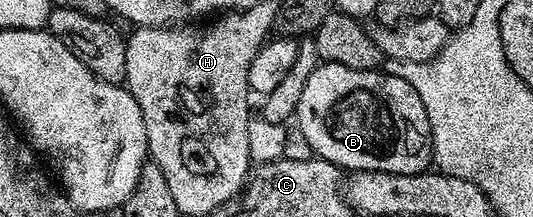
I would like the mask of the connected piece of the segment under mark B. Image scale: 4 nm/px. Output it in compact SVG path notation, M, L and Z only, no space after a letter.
M323 62L317 63L314 74L310 74L310 78L306 78L306 82L298 94L294 124L305 135L306 142L310 144L313 153L319 159L335 164L341 170L353 170L355 172L386 171L393 172L394 174L416 175L419 172L429 171L430 165L433 163L432 131L430 130L430 122L426 118L426 106L422 106L422 98L416 93L414 86L410 86L410 82L406 82L401 76L389 76L383 70L363 72L362 70L350 70L350 66L338 66L337 64L326 64Z

